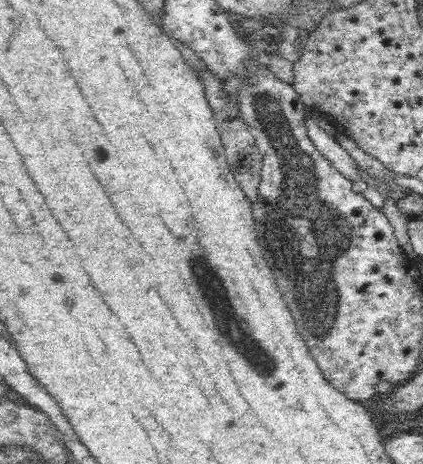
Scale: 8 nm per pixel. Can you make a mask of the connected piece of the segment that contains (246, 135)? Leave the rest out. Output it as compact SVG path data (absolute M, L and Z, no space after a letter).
M242 116L220 122L220 137L227 155L229 169L246 197L253 203L258 199L262 155L254 136Z

